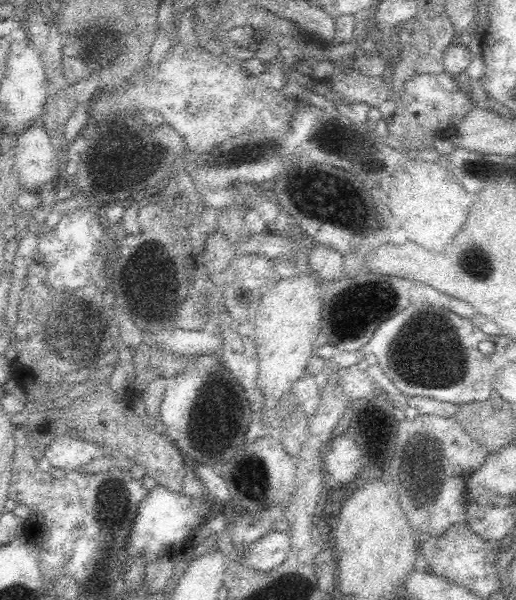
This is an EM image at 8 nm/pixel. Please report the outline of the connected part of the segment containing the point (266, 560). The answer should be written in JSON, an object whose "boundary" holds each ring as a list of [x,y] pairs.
{"boundary":[[[273,528],[251,544],[249,551],[243,555],[243,564],[259,572],[271,572],[285,561],[290,549],[289,534],[276,532]]]}

